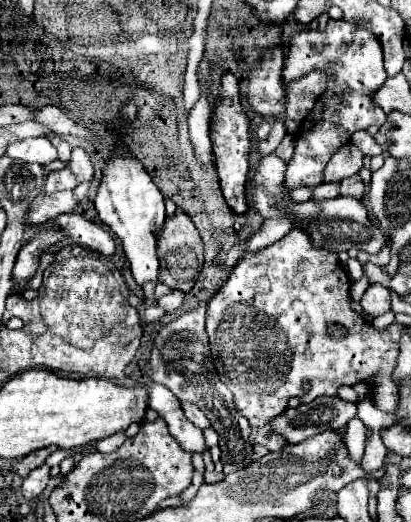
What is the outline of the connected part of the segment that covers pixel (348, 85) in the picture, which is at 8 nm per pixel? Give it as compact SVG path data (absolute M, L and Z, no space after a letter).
M329 19L325 31L301 31L289 39L289 49L281 73L283 87L299 77L305 77L311 71L323 71L329 75L325 93L319 97L315 107L303 119L301 129L295 137L295 153L287 163L285 187L315 187L323 183L323 171L329 159L349 143L355 131L365 131L371 125L381 125L387 115L373 101L377 89L385 83L387 73L383 69L383 51L381 43L363 27L345 23L343 19Z

